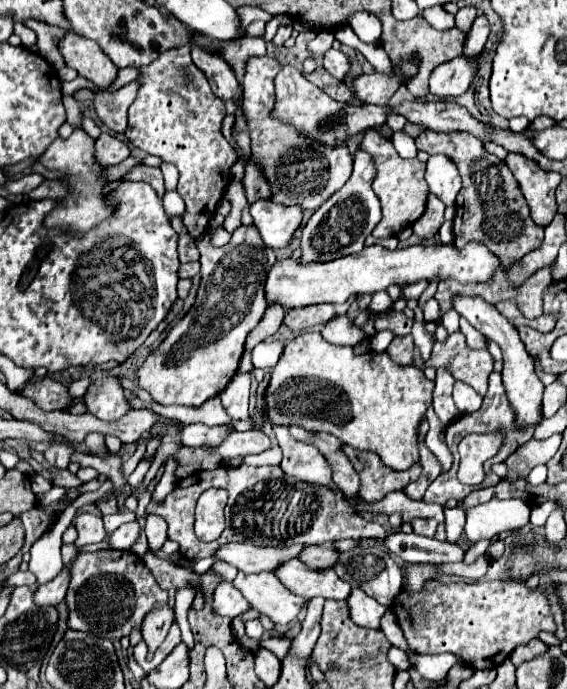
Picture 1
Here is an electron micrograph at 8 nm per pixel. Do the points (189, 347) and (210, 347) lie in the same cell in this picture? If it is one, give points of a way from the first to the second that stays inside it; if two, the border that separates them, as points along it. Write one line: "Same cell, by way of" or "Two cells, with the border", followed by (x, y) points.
Same cell, by way of (198, 353)

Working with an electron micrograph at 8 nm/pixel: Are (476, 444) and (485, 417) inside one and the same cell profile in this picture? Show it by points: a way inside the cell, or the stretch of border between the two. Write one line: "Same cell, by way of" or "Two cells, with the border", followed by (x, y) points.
Two cells, with the border (457, 461), (458, 444), (463, 440), (463, 437), (470, 434), (500, 434), (502, 437), (500, 451), (484, 463), (485, 474), (482, 484)

